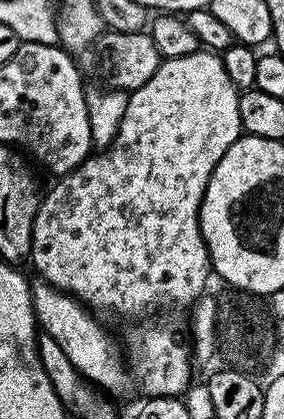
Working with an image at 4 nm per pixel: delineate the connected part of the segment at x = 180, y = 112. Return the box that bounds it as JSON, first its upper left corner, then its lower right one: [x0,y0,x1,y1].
[31,51,243,398]

